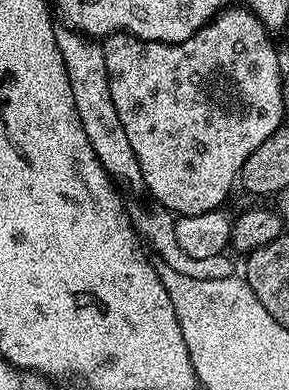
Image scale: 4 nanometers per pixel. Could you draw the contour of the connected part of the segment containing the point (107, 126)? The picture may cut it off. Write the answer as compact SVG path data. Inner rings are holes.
M72 30L57 31L56 37L62 50L62 58L66 62L70 90L74 90L74 106L78 110L78 118L82 122L82 128L86 130L86 136L90 138L98 162L102 162L113 181L121 185L139 185L141 178L138 158L134 150L130 150L130 138L126 138L126 130L122 130L122 118L118 118L118 110L114 110L103 47L99 43L89 42L83 35Z

